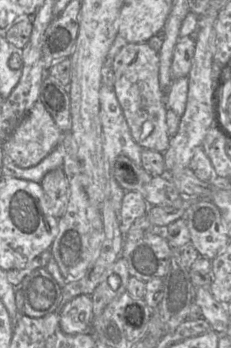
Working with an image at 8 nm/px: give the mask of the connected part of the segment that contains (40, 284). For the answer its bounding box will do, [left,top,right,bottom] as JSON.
[19,268,62,318]

